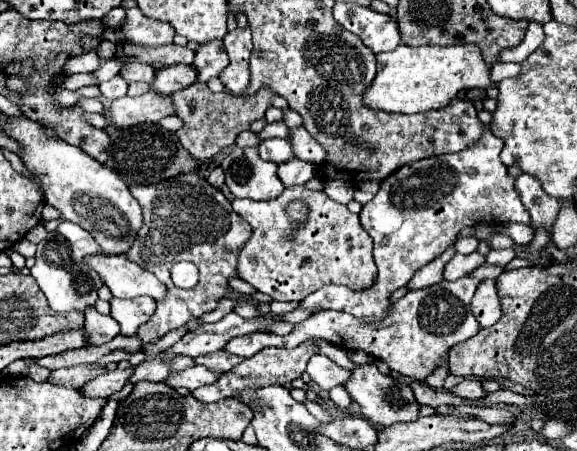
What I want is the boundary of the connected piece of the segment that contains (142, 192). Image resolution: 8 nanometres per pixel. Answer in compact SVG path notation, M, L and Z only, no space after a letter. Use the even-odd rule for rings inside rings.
M180 174L162 180L160 184L130 184L130 192L142 206L144 222L126 256L134 264L150 270L168 288L166 296L158 300L158 308L148 324L136 330L136 336L142 340L140 350L144 350L146 346L156 344L166 332L216 310L218 302L226 298L226 292L230 292L228 280L238 278L238 254L250 240L252 228L232 210L230 200L222 194L222 190L210 186L198 174ZM180 260L188 260L200 270L200 280L192 290L176 288L170 278L172 264Z

